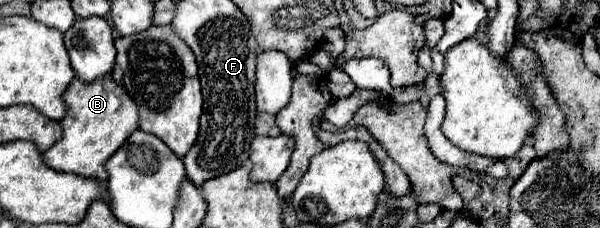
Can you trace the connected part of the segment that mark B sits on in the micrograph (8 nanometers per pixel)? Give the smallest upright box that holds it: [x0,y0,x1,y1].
[43,75,139,181]

